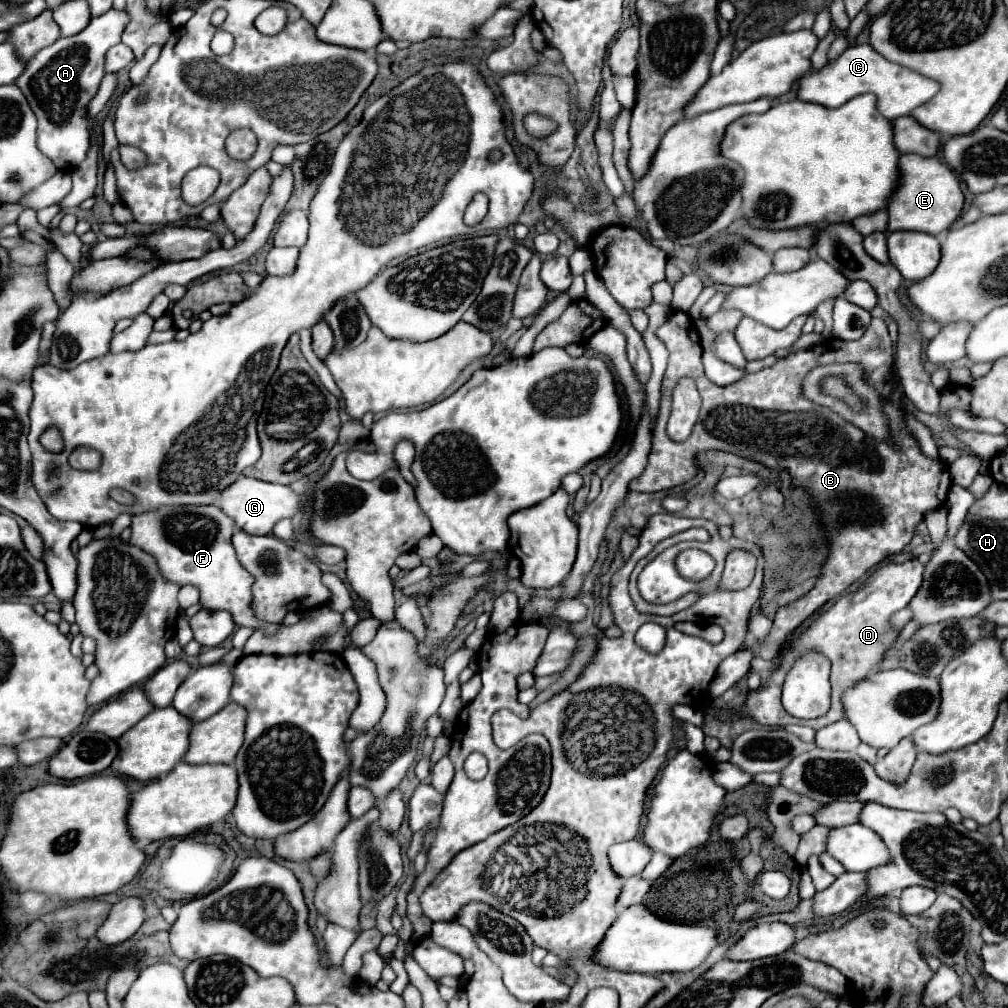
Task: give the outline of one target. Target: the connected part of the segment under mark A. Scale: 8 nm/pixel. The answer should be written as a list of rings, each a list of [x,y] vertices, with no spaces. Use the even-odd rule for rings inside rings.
[[[113,9],[105,15],[93,17],[89,25],[73,35],[61,37],[53,45],[41,49],[27,63],[27,71],[17,79],[17,85],[25,93],[29,105],[33,107],[39,127],[37,127],[37,147],[59,167],[77,167],[89,149],[89,123],[87,123],[87,103],[97,93],[97,87],[105,75],[103,59],[109,47],[121,43],[121,35],[129,23],[127,9]]]

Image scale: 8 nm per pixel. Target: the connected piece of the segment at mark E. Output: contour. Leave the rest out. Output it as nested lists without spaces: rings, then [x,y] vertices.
[[[901,155],[901,187],[889,201],[889,231],[907,229],[907,231],[923,231],[929,235],[939,235],[947,231],[953,221],[961,215],[965,197],[959,187],[959,179],[955,173],[935,157],[921,157],[921,155]]]

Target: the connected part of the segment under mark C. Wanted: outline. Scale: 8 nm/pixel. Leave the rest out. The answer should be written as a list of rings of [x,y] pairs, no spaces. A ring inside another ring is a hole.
[[[851,45],[833,63],[823,67],[819,73],[807,73],[799,81],[799,99],[801,101],[817,103],[817,105],[823,105],[829,109],[841,107],[843,103],[847,103],[849,99],[853,99],[857,95],[873,93],[873,95],[877,95],[879,113],[891,121],[897,117],[911,115],[913,109],[927,103],[929,99],[933,99],[933,95],[937,91],[939,91],[937,81],[933,81],[925,75],[921,77],[917,71],[911,71],[907,67],[887,61],[871,45]]]

